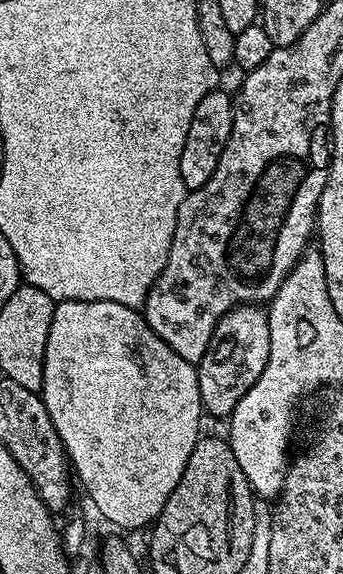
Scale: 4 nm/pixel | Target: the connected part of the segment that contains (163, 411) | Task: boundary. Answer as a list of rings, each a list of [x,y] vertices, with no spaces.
[[[61,300],[55,305],[55,313],[53,314],[53,322],[49,328],[48,341],[45,344],[44,354],[44,382],[41,391],[43,401],[45,402],[45,410],[49,410],[49,418],[53,418],[53,426],[57,430],[57,434],[61,438],[63,448],[67,452],[67,459],[73,469],[74,475],[83,483],[83,488],[87,491],[89,499],[95,503],[95,508],[108,520],[111,524],[116,524],[116,529],[121,528],[143,528],[154,525],[155,520],[161,514],[161,510],[165,510],[165,502],[169,502],[169,494],[173,494],[173,490],[177,490],[177,482],[181,482],[181,474],[185,474],[185,462],[189,462],[189,454],[193,454],[193,446],[199,441],[201,429],[199,423],[205,420],[203,403],[201,402],[201,390],[199,389],[199,369],[196,365],[190,364],[185,358],[181,358],[181,354],[177,354],[166,344],[157,333],[151,329],[149,322],[144,318],[142,311],[130,308],[129,306],[121,306],[121,302],[113,302],[112,300],[94,300],[93,302],[81,302],[80,300]]]

